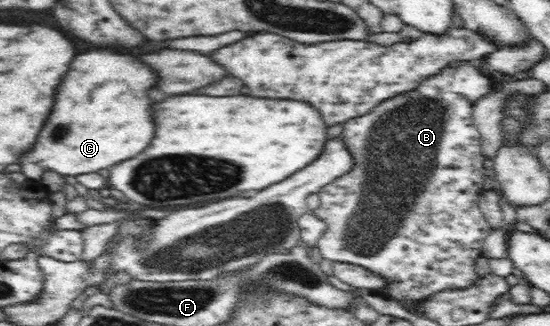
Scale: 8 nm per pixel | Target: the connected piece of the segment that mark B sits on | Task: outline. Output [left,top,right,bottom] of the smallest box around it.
[307,60,492,301]

